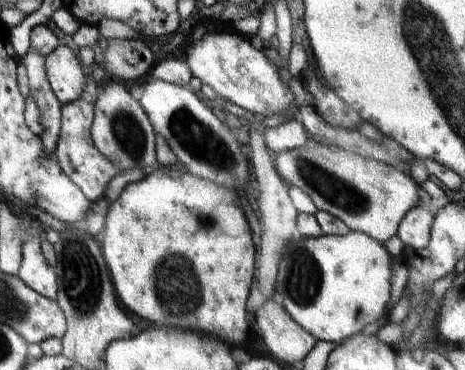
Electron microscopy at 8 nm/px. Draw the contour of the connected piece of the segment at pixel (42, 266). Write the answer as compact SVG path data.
M31 227L31 236L22 247L22 262L17 277L33 291L47 299L57 300L58 277L40 249L40 232Z

